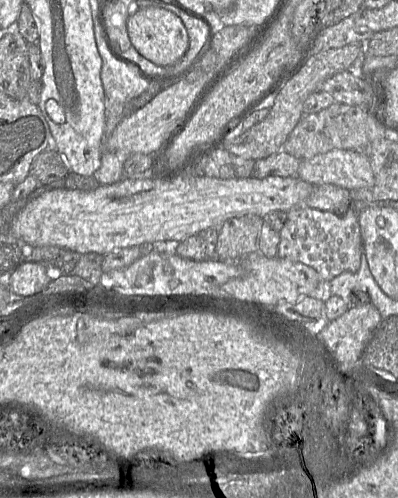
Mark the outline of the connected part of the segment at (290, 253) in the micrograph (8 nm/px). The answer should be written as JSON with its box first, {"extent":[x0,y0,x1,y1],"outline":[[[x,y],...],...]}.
{"extent":[277,204,363,281],"outline":[[[306,204],[296,206],[288,211],[288,219],[279,233],[277,257],[313,267],[326,281],[346,271],[355,272],[360,267],[363,243],[355,208],[345,214],[336,214]]]}

